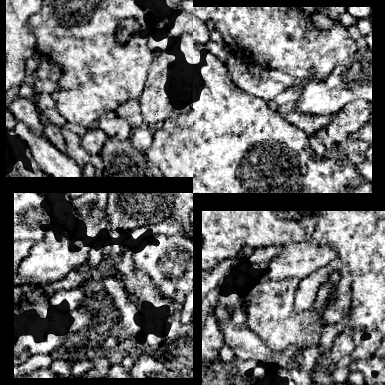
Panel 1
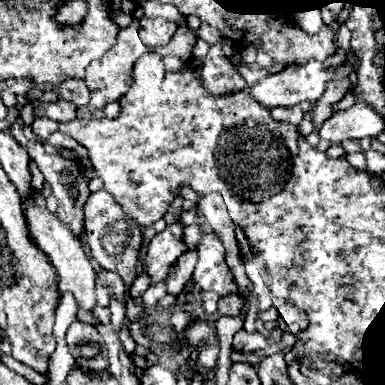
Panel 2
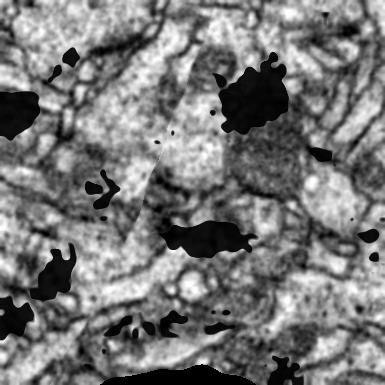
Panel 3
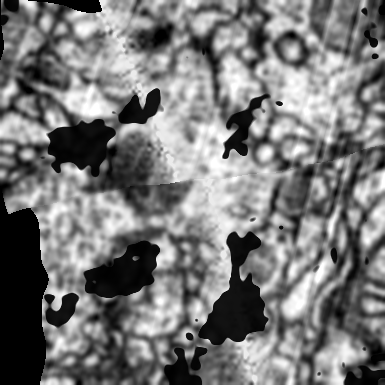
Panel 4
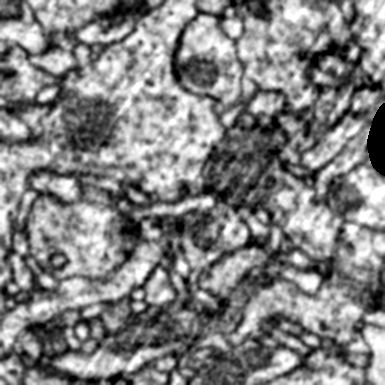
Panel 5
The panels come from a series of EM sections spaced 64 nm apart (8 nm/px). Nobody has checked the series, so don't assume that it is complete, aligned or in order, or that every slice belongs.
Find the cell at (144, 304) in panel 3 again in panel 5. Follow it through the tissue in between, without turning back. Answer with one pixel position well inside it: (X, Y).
(115, 318)

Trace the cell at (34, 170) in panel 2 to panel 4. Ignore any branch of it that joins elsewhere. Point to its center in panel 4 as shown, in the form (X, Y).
(342, 240)

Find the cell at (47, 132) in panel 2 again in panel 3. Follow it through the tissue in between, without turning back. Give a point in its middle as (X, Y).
(315, 101)

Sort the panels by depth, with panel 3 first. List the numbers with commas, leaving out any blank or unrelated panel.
3, 5, 1, 4, 2

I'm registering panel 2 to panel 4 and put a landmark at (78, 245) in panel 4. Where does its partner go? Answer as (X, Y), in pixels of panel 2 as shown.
(322, 240)

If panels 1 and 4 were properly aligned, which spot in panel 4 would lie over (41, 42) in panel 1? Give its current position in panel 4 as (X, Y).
(374, 66)

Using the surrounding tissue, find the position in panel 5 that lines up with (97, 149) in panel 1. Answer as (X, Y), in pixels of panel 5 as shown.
(282, 136)

